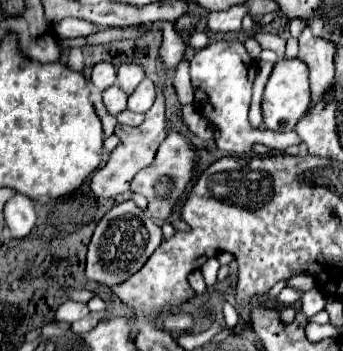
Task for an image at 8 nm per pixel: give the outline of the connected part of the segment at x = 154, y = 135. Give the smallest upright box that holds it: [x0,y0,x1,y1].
[92,89,166,197]

